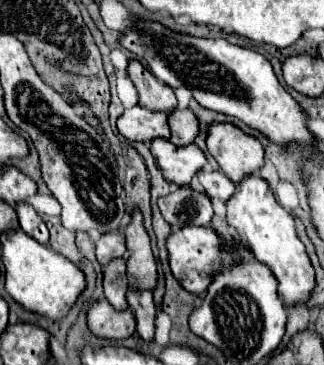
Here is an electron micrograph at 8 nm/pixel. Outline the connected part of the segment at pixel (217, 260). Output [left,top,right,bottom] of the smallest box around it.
[166,227,242,295]

